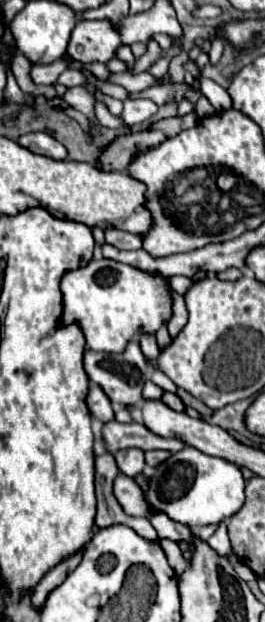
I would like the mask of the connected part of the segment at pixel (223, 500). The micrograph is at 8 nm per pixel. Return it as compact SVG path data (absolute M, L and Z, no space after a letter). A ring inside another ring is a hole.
M191 446L173 452L153 470L151 476L147 470L143 476L147 478L147 490L143 492L143 498L149 506L149 512L167 514L173 522L189 528L219 524L221 520L233 516L245 502L245 478L239 466L223 458L207 456L199 450L191 450Z

